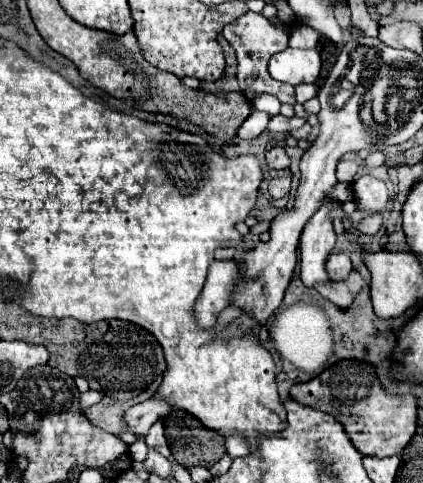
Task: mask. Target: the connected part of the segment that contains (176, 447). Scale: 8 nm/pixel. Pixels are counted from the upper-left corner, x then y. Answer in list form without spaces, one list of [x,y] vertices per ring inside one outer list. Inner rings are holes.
[[[167,425],[167,441],[173,453],[173,461],[191,467],[211,467],[225,455],[225,439],[217,431],[197,427],[171,427]]]

